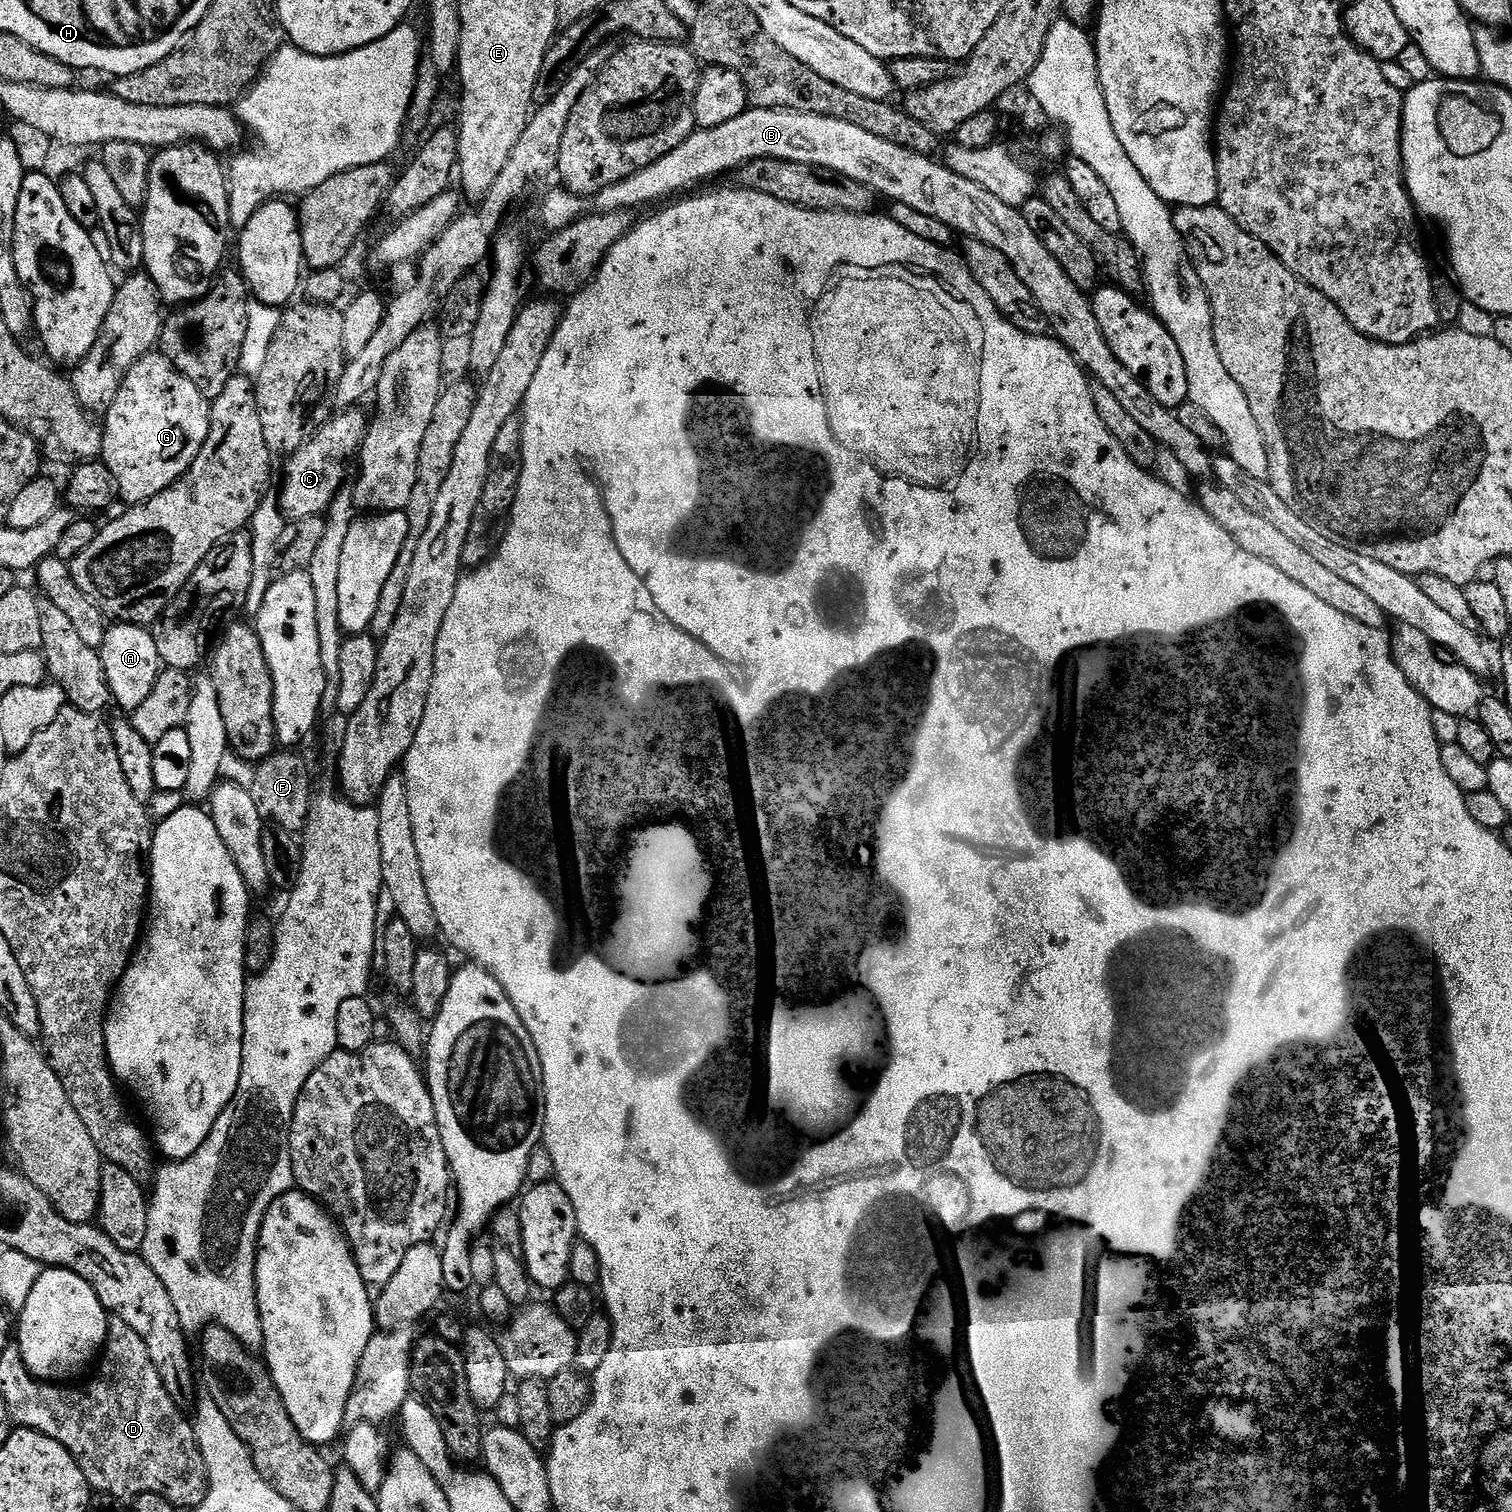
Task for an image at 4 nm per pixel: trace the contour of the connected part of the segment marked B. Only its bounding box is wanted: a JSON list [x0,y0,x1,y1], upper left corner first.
[594,107,1209,478]

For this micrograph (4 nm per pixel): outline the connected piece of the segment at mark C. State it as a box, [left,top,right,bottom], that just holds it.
[280,406,368,521]

